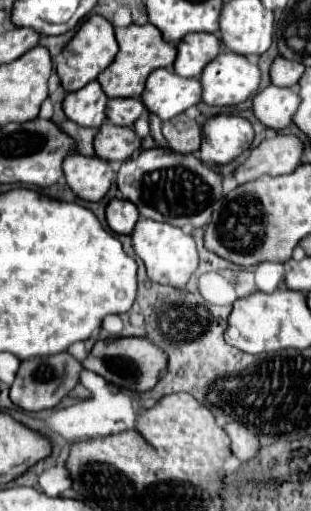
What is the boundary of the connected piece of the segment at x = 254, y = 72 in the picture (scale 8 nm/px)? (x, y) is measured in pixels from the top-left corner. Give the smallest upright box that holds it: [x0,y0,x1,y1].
[202,52,260,106]

